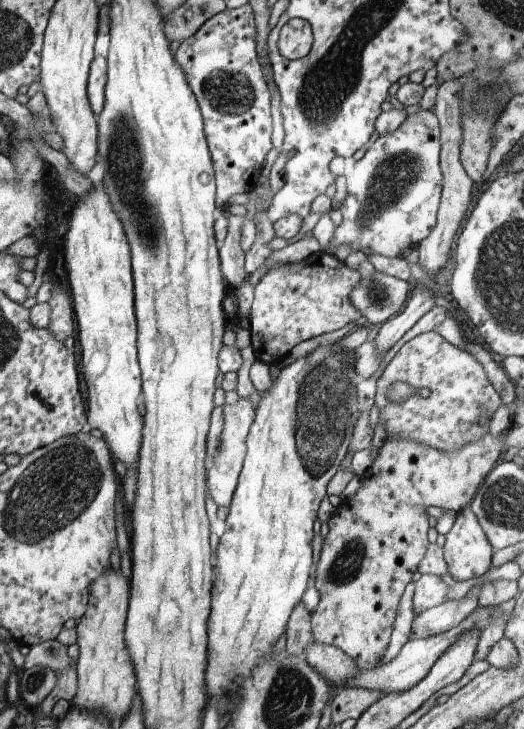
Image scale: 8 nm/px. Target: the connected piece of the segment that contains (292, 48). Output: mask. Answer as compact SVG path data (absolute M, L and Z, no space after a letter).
M292 18L285 22L279 33L277 48L287 60L305 58L313 46L313 31L305 19Z

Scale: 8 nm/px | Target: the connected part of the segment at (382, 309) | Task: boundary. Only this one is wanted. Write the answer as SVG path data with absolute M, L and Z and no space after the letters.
M377 270L369 278L362 278L350 292L349 300L355 311L370 324L386 323L402 310L409 297L408 282L388 277Z

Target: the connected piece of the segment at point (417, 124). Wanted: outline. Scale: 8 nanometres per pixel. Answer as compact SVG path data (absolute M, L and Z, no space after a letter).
M420 111L407 116L407 120L392 134L380 135L369 145L366 154L358 160L351 161L346 173L348 196L339 209L343 222L335 232L331 244L322 249L324 253L335 254L335 247L350 243L354 250L363 251L370 248L374 255L398 257L404 248L419 244L432 232L437 224L437 213L441 202L443 175L439 164L441 150L438 118L430 111Z

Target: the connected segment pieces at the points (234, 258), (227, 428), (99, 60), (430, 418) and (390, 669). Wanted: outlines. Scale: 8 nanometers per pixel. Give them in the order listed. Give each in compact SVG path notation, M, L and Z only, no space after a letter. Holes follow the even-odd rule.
M233 216L229 221L224 246L219 250L219 260L223 278L230 286L239 289L244 280L247 280L248 273L245 271L245 253L242 251L241 229L247 218L246 216Z
M240 397L240 400L234 404L228 402L224 404L223 416L225 424L220 436L219 450L212 459L206 458L206 482L208 482L208 490L210 490L212 500L218 506L229 507L246 457L247 445L245 441L255 418L255 407L245 397Z
M97 36L94 46L94 57L87 81L87 96L95 118L101 114L105 100L105 85L107 82L107 51L109 36Z
M435 331L420 334L406 342L396 356L390 360L384 373L378 380L378 390L376 405L380 408L380 420L386 423L388 437L403 437L416 443L434 448L435 450L453 453L461 450L462 446L473 441L478 441L489 430L488 423L482 425L479 422L479 415L486 411L489 417L498 407L503 404L500 396L494 390L490 380L486 376L484 368L475 359L474 354L466 352L465 349L457 348L449 344L444 338L440 337ZM396 382L404 382L416 390L414 396L410 396L403 404L396 404L388 400L388 390ZM420 390L428 390L428 394L420 394Z
M478 606L459 626L451 630L431 635L426 639L409 639L398 656L388 664L375 667L368 671L360 671L353 677L345 680L346 687L357 687L365 690L372 690L388 695L389 693L400 693L413 688L418 682L421 682L425 675L428 674L430 668L437 662L442 654L451 646L452 642L456 641L468 629L482 630L492 620L492 609L494 606L482 607Z

